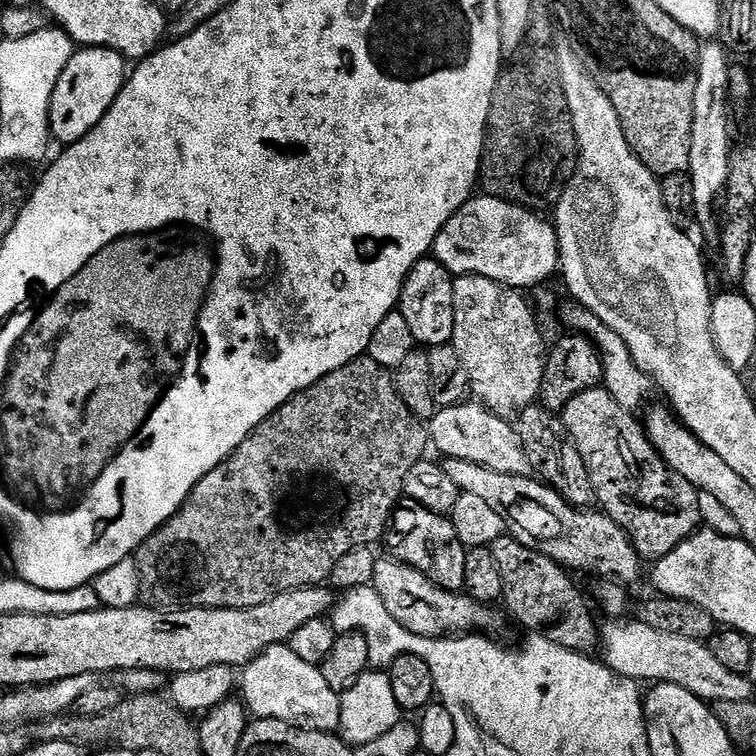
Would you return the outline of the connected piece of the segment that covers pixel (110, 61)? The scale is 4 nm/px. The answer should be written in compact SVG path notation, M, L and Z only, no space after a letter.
M81 47L64 64L64 69L56 76L54 94L48 107L50 136L60 146L77 144L83 136L90 134L94 126L110 110L110 106L124 89L126 61L109 48Z

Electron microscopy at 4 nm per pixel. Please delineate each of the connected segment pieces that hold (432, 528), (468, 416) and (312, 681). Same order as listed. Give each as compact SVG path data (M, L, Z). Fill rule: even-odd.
M407 505L395 511L390 531L384 542L388 546L392 558L399 563L410 564L427 580L433 580L440 588L448 592L460 592L466 578L466 547L459 540L451 519L439 512L431 512L420 505Z
M476 402L456 404L427 421L426 432L432 435L432 444L444 458L462 458L462 462L478 462L486 470L498 470L498 474L527 476L533 471L526 454L513 441L512 428L503 415L487 412L487 407ZM510 440L510 442L503 444Z
M275 644L251 662L243 665L242 679L238 684L242 699L251 715L261 720L281 720L296 728L309 728L312 732L335 733L340 727L340 696L326 684L321 669L294 654L288 644Z

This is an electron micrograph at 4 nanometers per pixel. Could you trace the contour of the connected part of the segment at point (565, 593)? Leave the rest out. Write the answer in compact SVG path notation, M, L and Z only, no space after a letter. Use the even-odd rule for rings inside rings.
M507 534L498 537L490 549L504 584L502 604L511 619L513 616L522 627L532 631L529 633L566 650L588 654L593 651L592 647L597 647L598 632L595 627L592 629L592 612L584 605L579 586L568 577L571 576L569 569L532 548L522 546L522 542Z

